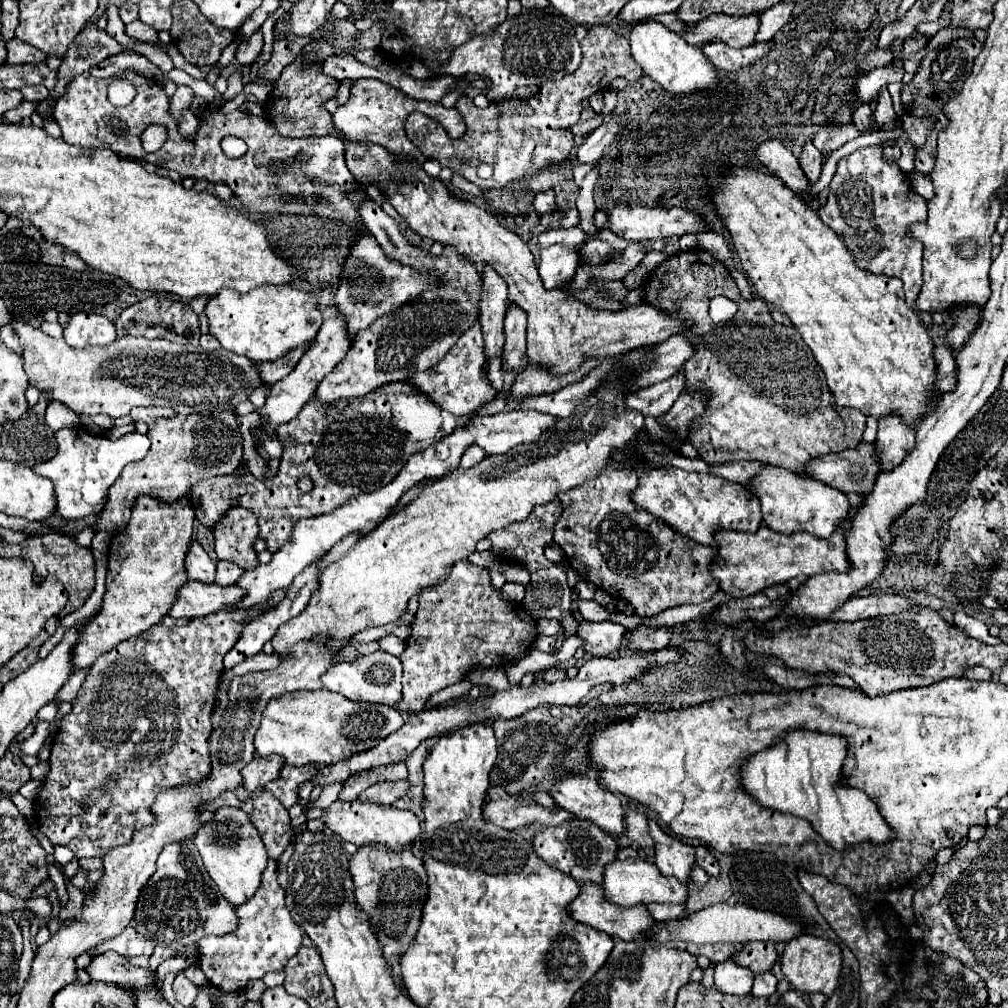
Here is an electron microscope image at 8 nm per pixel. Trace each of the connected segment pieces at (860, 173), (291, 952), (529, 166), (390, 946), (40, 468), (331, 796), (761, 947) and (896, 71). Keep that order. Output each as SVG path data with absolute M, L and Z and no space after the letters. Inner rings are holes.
M882 146L858 148L856 152L838 160L836 174L830 182L828 202L818 210L818 216L844 240L858 268L864 268L872 274L900 278L904 282L905 302L910 308L914 308L918 292L922 288L922 244L918 240L910 240L908 228L912 222L926 220L926 200L910 188L910 184L906 182L906 174L898 168L896 162L888 162L882 158Z
M268 860L268 866L262 874L260 888L256 894L246 902L236 906L236 916L238 916L238 928L226 936L206 936L198 942L198 962L196 966L204 972L206 980L224 990L224 992L242 992L246 988L248 980L260 980L266 972L276 972L284 970L286 962L298 954L302 946L302 930L298 924L292 920L286 904L284 904L284 888L276 880L276 860Z
M612 26L588 28L588 34L580 44L582 64L578 66L578 70L570 76L564 76L562 80L542 83L540 92L528 100L510 98L492 102L488 108L480 110L468 96L462 96L456 102L456 108L466 122L466 134L462 138L450 140L446 136L440 136L434 140L432 136L428 136L432 142L424 142L426 132L422 130L422 114L412 114L406 120L408 138L414 140L424 156L438 160L442 166L448 166L454 172L460 172L480 190L504 188L512 180L526 178L526 174L538 174L538 170L566 160L570 150L574 148L572 134L566 128L580 120L582 100L592 96L594 92L600 92L604 84L610 86L614 78L626 78L628 82L634 82L642 76L642 68L630 54L628 38L612 30ZM478 162L486 162L494 168L494 174L488 180L476 176L474 166Z
M358 848L350 858L350 874L356 886L356 902L370 916L384 958L388 962L400 960L400 954L414 942L428 894L428 876L422 860L414 856L412 848L406 848L406 852L400 854L386 852L386 848Z
M62 428L56 432L58 452L52 460L40 462L32 466L38 476L52 480L56 492L56 512L60 512L68 520L82 520L86 516L94 516L104 508L108 488L116 482L122 468L128 462L142 460L150 450L150 440L144 434L132 432L120 440L108 440L104 436L96 436L84 428Z
M340 782L330 784L330 786L324 786L320 798L318 798L314 804L308 804L308 810L312 810L314 806L316 806L316 808L326 808L326 806L330 806L334 800L338 800L338 792L340 792L340 790L342 790L342 784L340 784Z
M750 942L750 944L744 944L744 950L740 948L734 954L734 962L750 968L754 974L770 972L776 960L778 960L778 954L776 954L774 942Z
M902 60L896 64L888 64L886 68L876 68L870 70L866 76L858 78L858 84L854 84L854 92L858 92L858 98L866 104L870 104L870 100L874 96L878 96L878 90L884 84L892 84L892 82L900 82L904 76L902 70Z

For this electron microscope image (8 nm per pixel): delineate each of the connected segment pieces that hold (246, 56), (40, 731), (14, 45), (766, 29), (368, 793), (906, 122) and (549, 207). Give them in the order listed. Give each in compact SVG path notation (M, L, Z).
M254 30L250 38L240 38L238 36L238 48L236 48L236 60L240 66L250 66L262 52L262 30Z
M44 726L36 728L36 732L34 732L28 740L22 742L22 752L24 752L24 754L30 754L30 756L38 754L46 738L48 738L48 728L44 728Z
M18 38L10 40L6 44L8 48L8 56L6 56L6 62L8 64L40 64L40 62L46 62L46 54Z
M776 4L774 8L768 8L766 12L762 12L758 36L754 38L754 42L770 40L778 32L778 28L782 28L790 20L792 8L794 8L794 4Z
M398 780L398 782L382 782L366 788L360 794L360 800L372 800L372 802L382 802L382 804L394 804L400 796L404 796L410 788L408 780Z
M908 114L902 116L902 128L906 130L906 134L908 134L910 142L916 146L916 150L922 148L922 144L926 142L926 136L934 128L934 124L936 122L932 118L914 118Z
M554 190L538 194L538 196L536 196L536 200L534 200L534 208L536 208L536 212L538 212L538 214L554 212L554 210L556 210L556 196L554 196Z

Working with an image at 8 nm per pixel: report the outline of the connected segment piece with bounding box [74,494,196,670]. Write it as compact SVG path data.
M148 494L138 496L138 500L134 502L134 508L132 508L130 524L112 538L110 554L108 554L106 596L104 596L100 612L94 614L90 618L90 622L84 626L80 640L74 648L74 668L76 670L92 666L100 654L106 654L120 642L146 632L148 628L158 624L170 612L170 608L178 596L178 588L182 584L186 584L186 580L188 580L186 568L184 568L184 558L194 540L194 520L196 520L194 508L184 496L182 496L182 500L174 500L174 502L158 500Z

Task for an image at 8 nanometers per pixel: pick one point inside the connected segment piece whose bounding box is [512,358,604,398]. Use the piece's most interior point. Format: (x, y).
(534, 381)

